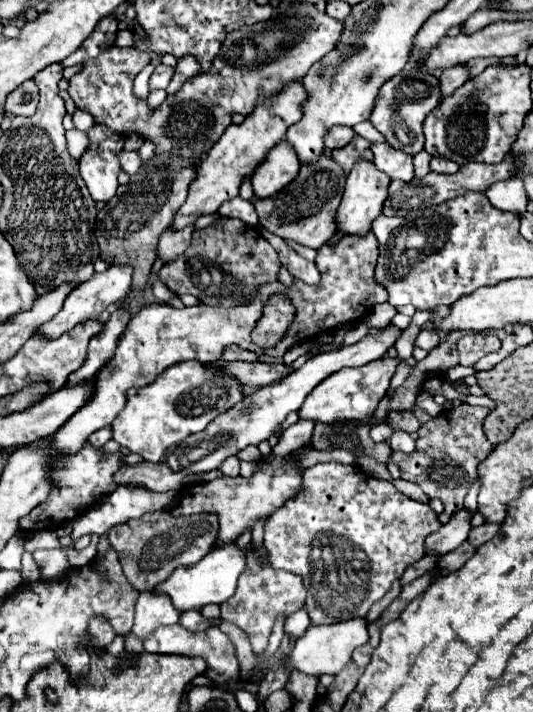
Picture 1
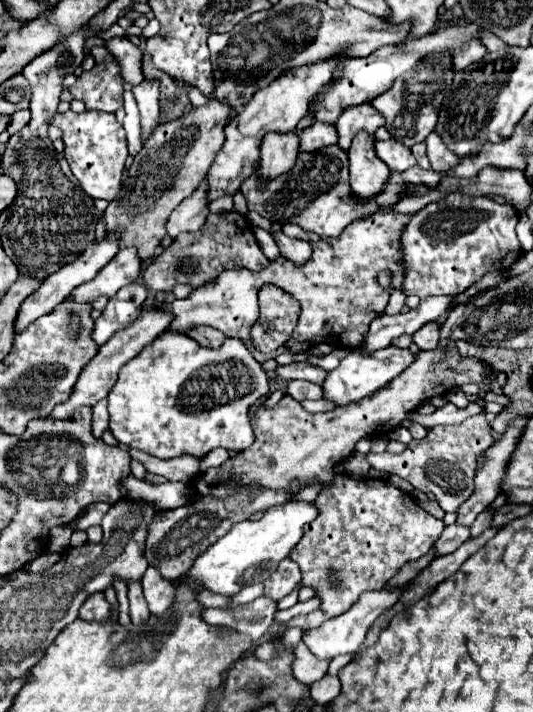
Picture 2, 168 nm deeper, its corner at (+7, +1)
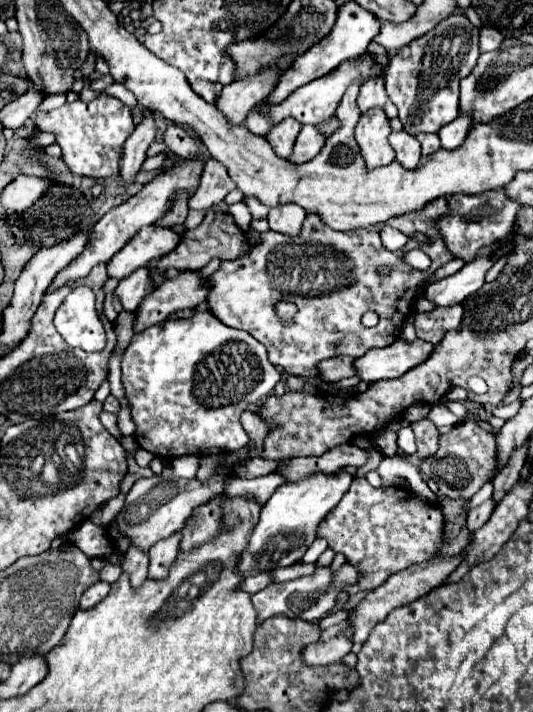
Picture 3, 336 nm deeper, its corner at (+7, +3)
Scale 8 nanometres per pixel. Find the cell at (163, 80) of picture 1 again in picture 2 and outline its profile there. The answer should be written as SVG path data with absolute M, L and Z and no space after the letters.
M145 80L145 84L133 88L133 96L141 114L141 142L145 142L159 120L159 80Z

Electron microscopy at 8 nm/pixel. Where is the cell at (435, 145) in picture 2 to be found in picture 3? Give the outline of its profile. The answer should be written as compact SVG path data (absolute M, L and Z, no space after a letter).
M459 116L457 120L449 122L449 126L443 126L437 132L437 136L441 140L441 148L455 150L457 146L461 146L461 142L465 140L465 136L469 132L469 124L471 124L471 118L469 116Z

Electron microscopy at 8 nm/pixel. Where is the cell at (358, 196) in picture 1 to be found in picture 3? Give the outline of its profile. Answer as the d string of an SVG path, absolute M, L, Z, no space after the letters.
M369 110L359 118L355 126L355 140L359 144L367 170L385 166L395 160L393 148L387 142L389 134L389 118L383 110Z

